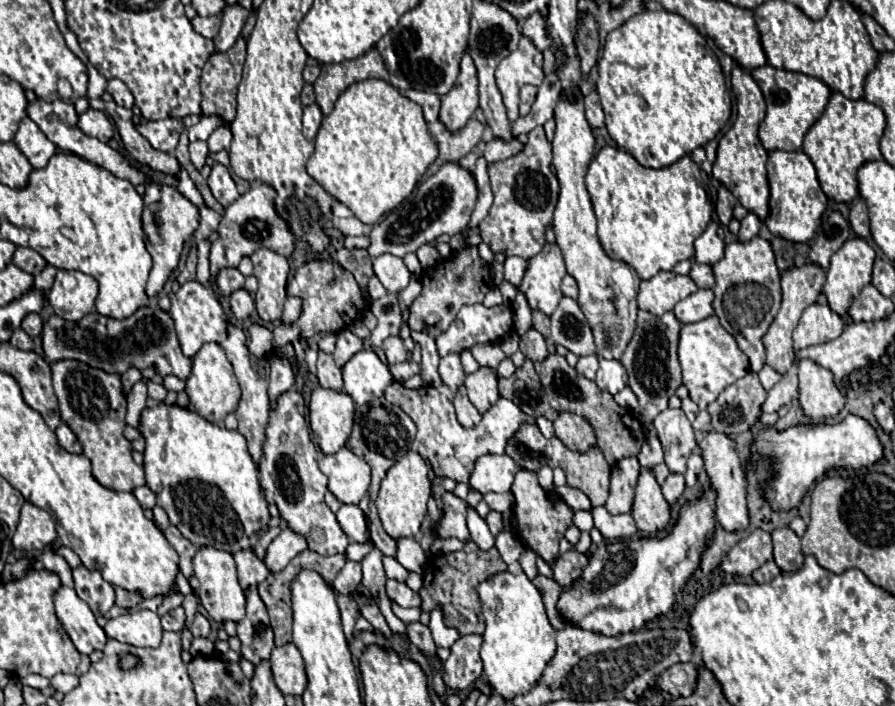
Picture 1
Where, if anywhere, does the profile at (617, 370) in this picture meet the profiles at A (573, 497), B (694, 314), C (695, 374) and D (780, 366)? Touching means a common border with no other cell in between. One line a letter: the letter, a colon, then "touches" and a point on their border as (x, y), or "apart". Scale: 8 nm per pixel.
A: apart
B: apart
C: apart
D: apart

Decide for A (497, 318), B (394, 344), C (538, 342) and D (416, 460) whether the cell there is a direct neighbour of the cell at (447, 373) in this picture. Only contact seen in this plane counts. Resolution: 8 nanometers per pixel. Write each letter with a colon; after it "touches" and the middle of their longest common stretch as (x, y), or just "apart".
A: touches (450, 353)
B: apart
C: apart
D: apart

